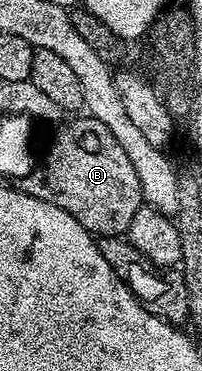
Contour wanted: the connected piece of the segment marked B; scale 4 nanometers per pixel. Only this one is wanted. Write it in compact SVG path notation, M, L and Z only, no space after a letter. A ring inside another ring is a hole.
M90 115L71 119L55 135L43 167L34 166L17 187L23 193L53 203L77 218L96 238L122 238L143 204L140 177L115 136Z

